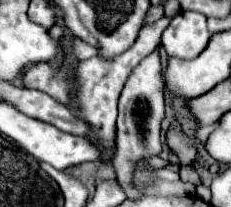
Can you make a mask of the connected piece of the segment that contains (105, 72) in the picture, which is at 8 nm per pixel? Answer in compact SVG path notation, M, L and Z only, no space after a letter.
M169 17L159 19L153 25L145 25L139 35L135 45L131 45L125 53L111 57L111 59L103 59L101 55L81 61L77 67L77 83L79 83L79 103L81 103L81 111L83 111L83 121L91 127L91 135L87 135L87 139L91 143L95 143L97 147L103 147L103 151L107 151L107 155L103 157L105 165L97 171L99 179L111 179L111 175L115 175L113 165L109 163L109 155L111 149L115 147L115 119L117 119L117 99L119 99L119 91L123 89L123 83L127 81L127 75L131 73L131 67L135 67L135 63L139 63L141 59L145 59L161 41L161 33L163 29L169 25Z

